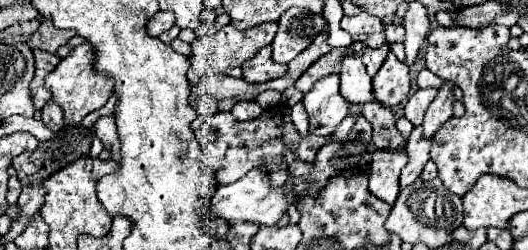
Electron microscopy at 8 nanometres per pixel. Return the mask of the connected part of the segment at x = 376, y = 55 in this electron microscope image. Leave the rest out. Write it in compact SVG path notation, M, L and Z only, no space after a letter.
M385 43L381 49L371 49L371 47L365 47L365 49L363 49L363 45L361 45L361 51L360 56L363 56L363 63L365 63L367 73L373 77L373 75L379 71L381 63L385 61L385 57L387 57L387 53L389 53L389 45Z

